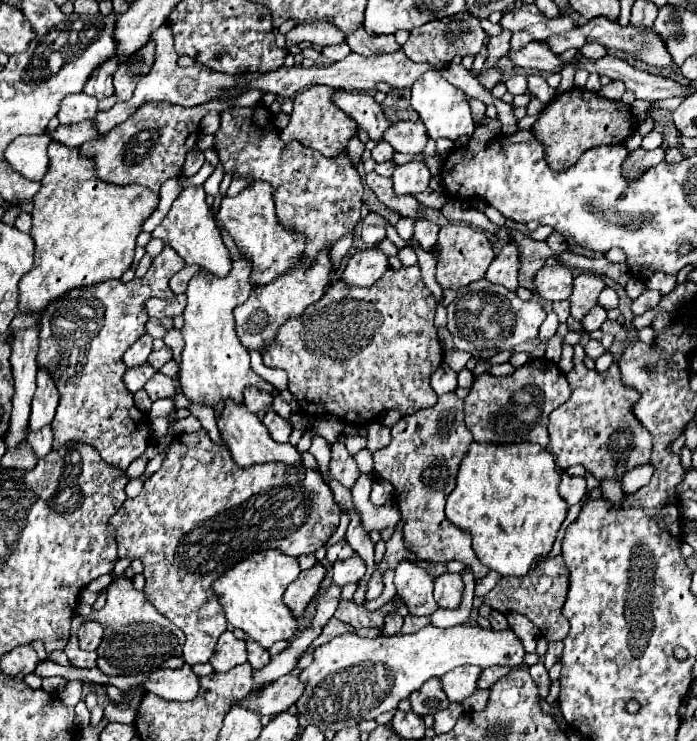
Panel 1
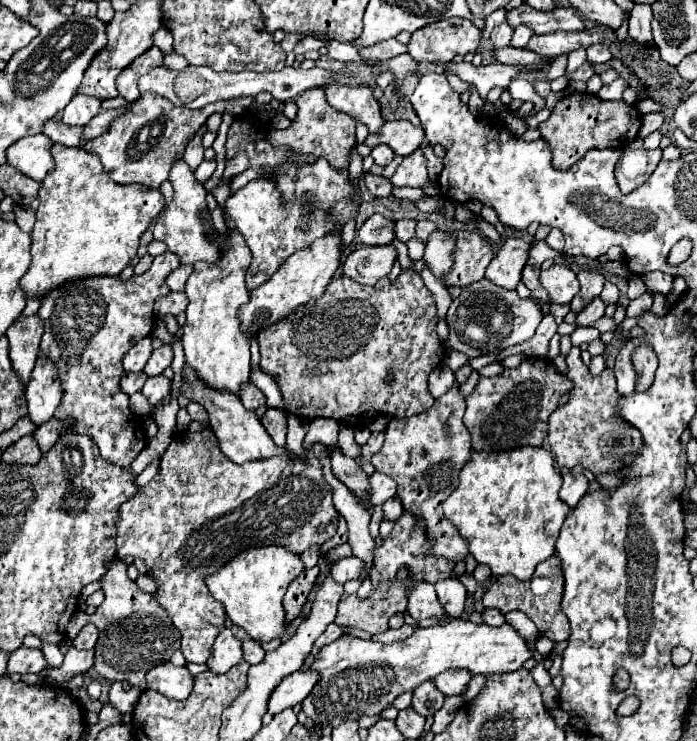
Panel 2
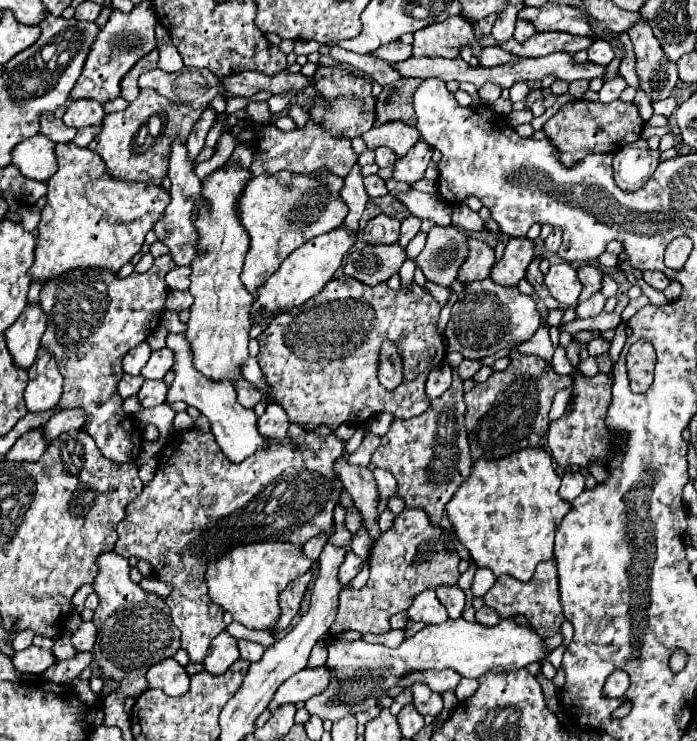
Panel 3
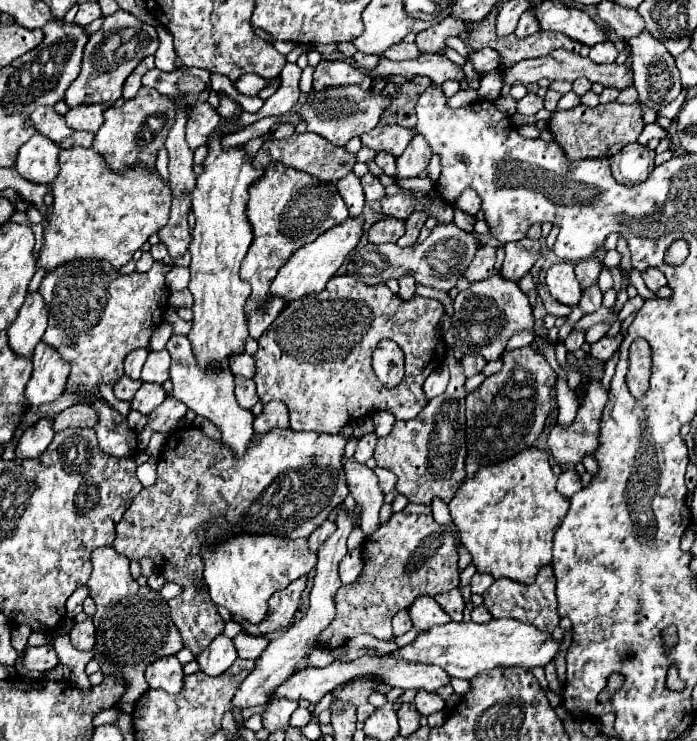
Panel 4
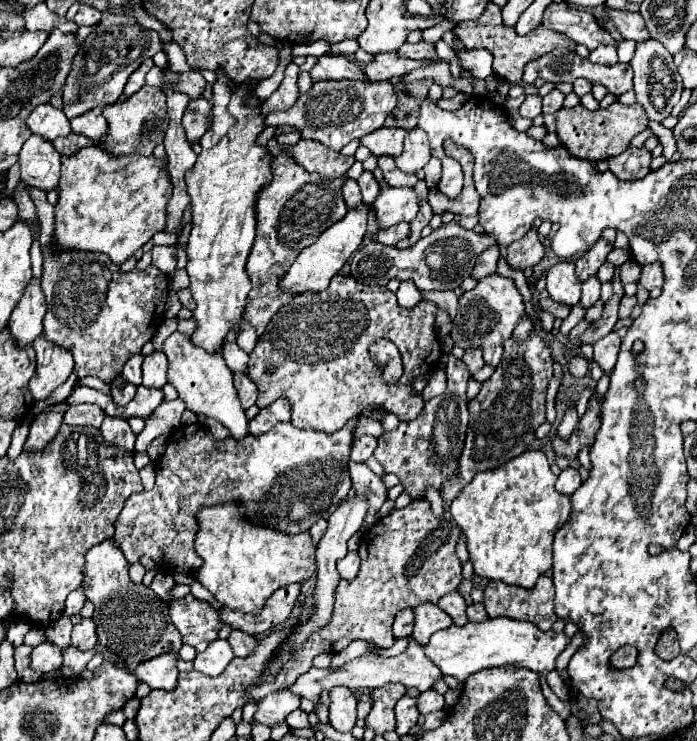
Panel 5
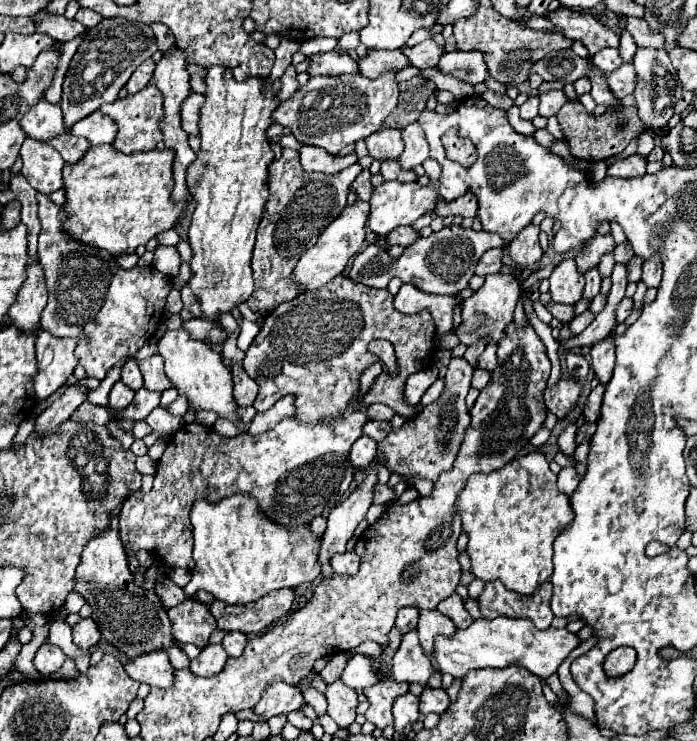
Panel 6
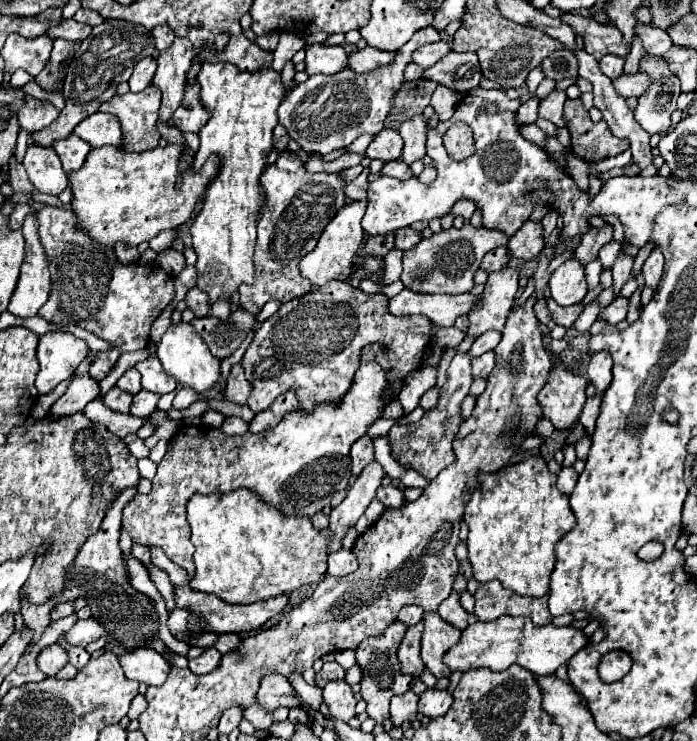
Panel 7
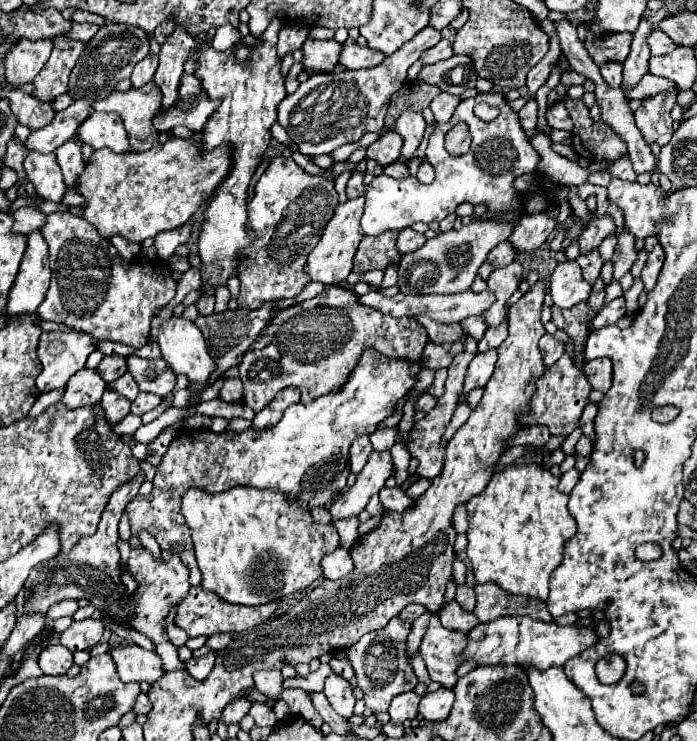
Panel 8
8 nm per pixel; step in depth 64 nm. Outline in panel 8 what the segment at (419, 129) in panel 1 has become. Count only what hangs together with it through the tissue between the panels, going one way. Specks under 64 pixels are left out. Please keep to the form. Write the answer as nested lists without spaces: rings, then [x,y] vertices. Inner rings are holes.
[[[386,130],[374,144],[366,148],[366,156],[380,162],[382,166],[388,166],[400,160],[400,148],[402,148],[402,136],[398,136],[394,130]]]

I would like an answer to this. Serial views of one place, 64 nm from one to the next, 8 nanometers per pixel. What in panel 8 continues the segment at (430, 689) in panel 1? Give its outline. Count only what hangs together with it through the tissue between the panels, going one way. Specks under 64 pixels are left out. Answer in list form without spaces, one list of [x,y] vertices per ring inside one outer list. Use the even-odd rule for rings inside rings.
[[[440,688],[436,692],[428,692],[422,696],[420,700],[420,714],[424,716],[424,720],[444,720],[450,714],[450,708],[454,704],[454,692],[450,688]]]

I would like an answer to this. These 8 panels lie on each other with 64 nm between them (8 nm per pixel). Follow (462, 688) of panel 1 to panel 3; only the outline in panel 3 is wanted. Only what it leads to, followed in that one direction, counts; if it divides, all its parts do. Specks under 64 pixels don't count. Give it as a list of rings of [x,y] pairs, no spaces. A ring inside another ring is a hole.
[[[430,670],[430,672],[414,672],[410,676],[406,676],[406,680],[402,682],[404,688],[412,686],[414,682],[426,682],[434,692],[446,692],[446,690],[456,690],[460,684],[462,676],[458,676],[458,672],[450,672],[450,670]]]

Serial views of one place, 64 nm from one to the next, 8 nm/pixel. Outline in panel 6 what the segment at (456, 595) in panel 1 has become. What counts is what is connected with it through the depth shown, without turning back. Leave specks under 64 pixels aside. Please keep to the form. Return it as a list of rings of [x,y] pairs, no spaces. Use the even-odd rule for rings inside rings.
[[[452,594],[446,600],[442,600],[438,604],[438,610],[442,614],[446,614],[456,624],[456,628],[466,628],[466,626],[472,624],[472,618],[470,618],[470,614],[464,608],[464,600],[458,594]]]

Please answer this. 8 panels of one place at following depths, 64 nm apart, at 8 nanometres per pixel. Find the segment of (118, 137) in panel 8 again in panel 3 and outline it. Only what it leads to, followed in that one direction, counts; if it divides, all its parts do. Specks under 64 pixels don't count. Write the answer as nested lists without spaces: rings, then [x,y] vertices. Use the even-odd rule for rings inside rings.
[[[74,100],[68,104],[66,114],[64,114],[64,122],[68,126],[74,128],[82,128],[82,126],[90,126],[90,124],[98,124],[104,118],[104,110],[100,102],[94,100]]]

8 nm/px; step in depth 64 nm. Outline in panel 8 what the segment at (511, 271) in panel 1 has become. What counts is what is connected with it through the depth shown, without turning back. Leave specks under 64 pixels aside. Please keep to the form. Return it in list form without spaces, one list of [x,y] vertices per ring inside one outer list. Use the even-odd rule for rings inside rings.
[[[524,214],[508,242],[520,254],[534,254],[546,242],[554,228],[556,220],[552,220],[548,214]]]

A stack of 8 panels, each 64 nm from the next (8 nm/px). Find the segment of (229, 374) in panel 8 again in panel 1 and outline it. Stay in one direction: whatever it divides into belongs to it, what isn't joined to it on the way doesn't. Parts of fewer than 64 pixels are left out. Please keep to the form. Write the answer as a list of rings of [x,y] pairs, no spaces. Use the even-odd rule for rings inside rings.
[[[246,388],[244,392],[244,406],[250,410],[250,412],[260,412],[260,410],[270,410],[272,406],[272,394],[268,392],[262,392],[258,388]]]

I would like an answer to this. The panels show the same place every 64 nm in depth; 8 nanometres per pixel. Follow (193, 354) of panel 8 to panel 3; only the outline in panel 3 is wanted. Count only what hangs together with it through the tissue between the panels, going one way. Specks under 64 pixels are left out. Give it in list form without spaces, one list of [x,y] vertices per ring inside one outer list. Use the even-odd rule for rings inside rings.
[[[168,334],[166,338],[166,346],[170,350],[174,350],[176,354],[176,362],[172,366],[176,378],[168,390],[168,398],[166,402],[172,404],[176,400],[184,400],[188,406],[198,408],[208,420],[210,420],[210,428],[212,434],[216,436],[216,442],[220,446],[220,450],[232,460],[232,462],[242,462],[244,458],[252,456],[254,452],[262,450],[266,446],[266,438],[258,432],[258,418],[254,414],[254,410],[242,408],[236,400],[236,390],[230,382],[214,382],[214,380],[206,380],[206,376],[202,376],[190,360],[190,346],[184,338],[184,334]]]

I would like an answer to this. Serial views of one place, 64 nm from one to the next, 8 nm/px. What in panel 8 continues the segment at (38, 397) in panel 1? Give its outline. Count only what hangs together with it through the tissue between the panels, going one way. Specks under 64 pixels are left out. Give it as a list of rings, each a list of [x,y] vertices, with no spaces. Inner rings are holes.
[[[42,332],[38,344],[38,358],[42,372],[36,378],[40,392],[50,392],[64,386],[76,374],[90,352],[94,352],[94,338],[84,332]]]

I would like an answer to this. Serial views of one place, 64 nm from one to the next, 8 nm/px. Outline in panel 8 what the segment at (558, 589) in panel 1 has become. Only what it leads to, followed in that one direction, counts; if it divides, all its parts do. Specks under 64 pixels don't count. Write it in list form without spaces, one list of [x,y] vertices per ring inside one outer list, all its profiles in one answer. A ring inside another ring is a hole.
[[[476,584],[476,608],[474,614],[480,622],[492,622],[502,616],[516,616],[524,614],[534,620],[544,620],[552,622],[554,618],[550,616],[546,604],[538,598],[528,598],[528,596],[514,596],[498,584]]]

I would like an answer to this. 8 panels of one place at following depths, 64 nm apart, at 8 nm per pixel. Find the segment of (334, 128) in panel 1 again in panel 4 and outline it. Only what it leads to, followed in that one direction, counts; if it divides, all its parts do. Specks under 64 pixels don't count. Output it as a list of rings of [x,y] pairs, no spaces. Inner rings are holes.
[[[270,132],[264,136],[264,144],[262,148],[258,150],[258,154],[254,156],[254,168],[256,170],[264,170],[268,168],[270,164],[286,164],[288,168],[294,168],[294,170],[302,170],[302,172],[308,172],[320,180],[340,180],[344,178],[354,162],[356,162],[356,156],[350,154],[346,148],[338,148],[334,144],[328,144],[328,140],[322,140],[322,136],[316,136],[312,132],[304,132],[304,134],[292,134],[290,138],[274,138]]]

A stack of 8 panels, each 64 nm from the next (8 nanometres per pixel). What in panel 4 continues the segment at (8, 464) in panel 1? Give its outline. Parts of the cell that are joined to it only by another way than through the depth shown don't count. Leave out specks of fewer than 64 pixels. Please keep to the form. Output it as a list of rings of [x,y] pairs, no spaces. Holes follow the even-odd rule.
[[[48,418],[48,420],[40,420],[38,424],[34,424],[32,428],[28,428],[28,430],[20,436],[14,454],[16,454],[18,460],[36,458],[36,456],[40,456],[40,454],[48,448],[48,444],[52,442],[52,438],[54,438],[52,420],[50,420],[50,418]]]

